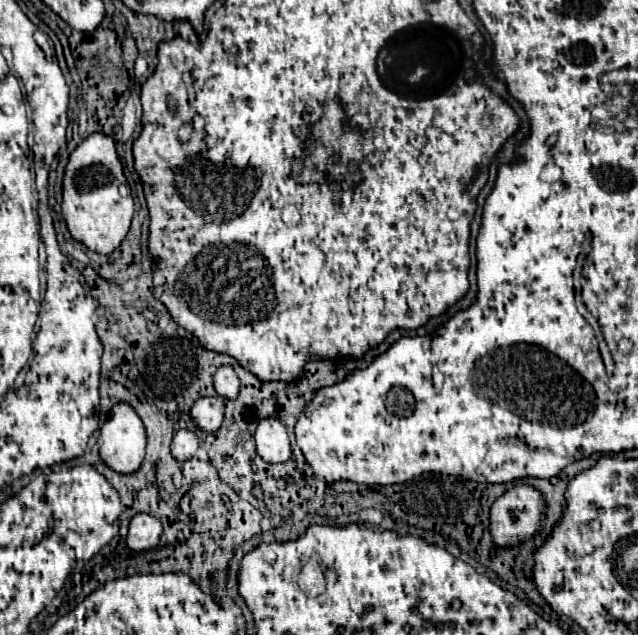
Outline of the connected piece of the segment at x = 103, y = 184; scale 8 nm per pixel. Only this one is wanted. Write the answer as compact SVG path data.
M91 133L71 151L63 177L61 211L73 239L97 253L113 253L129 233L135 203L111 135Z

